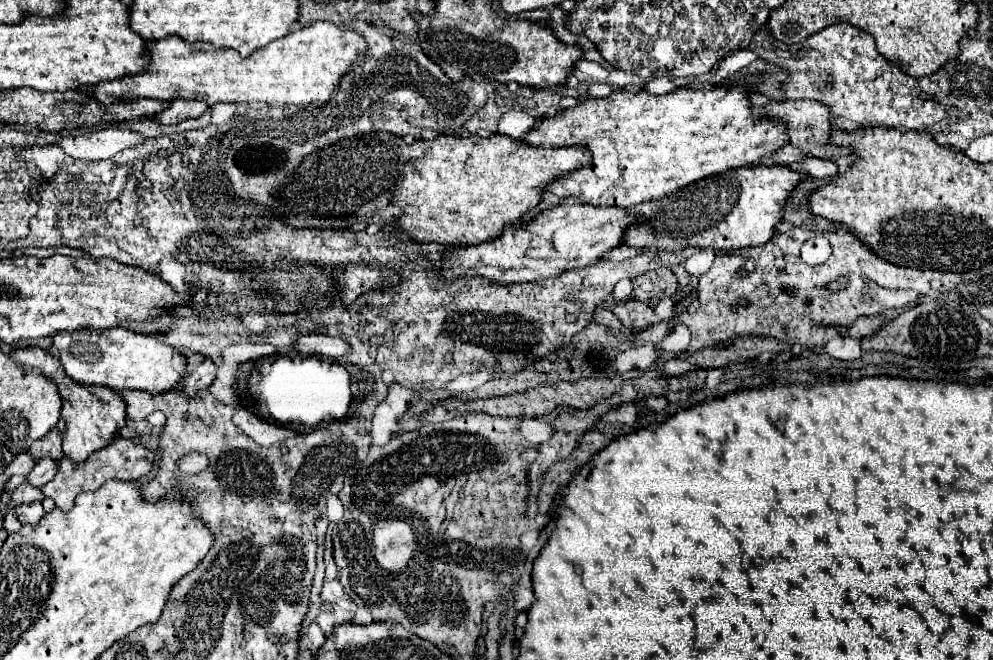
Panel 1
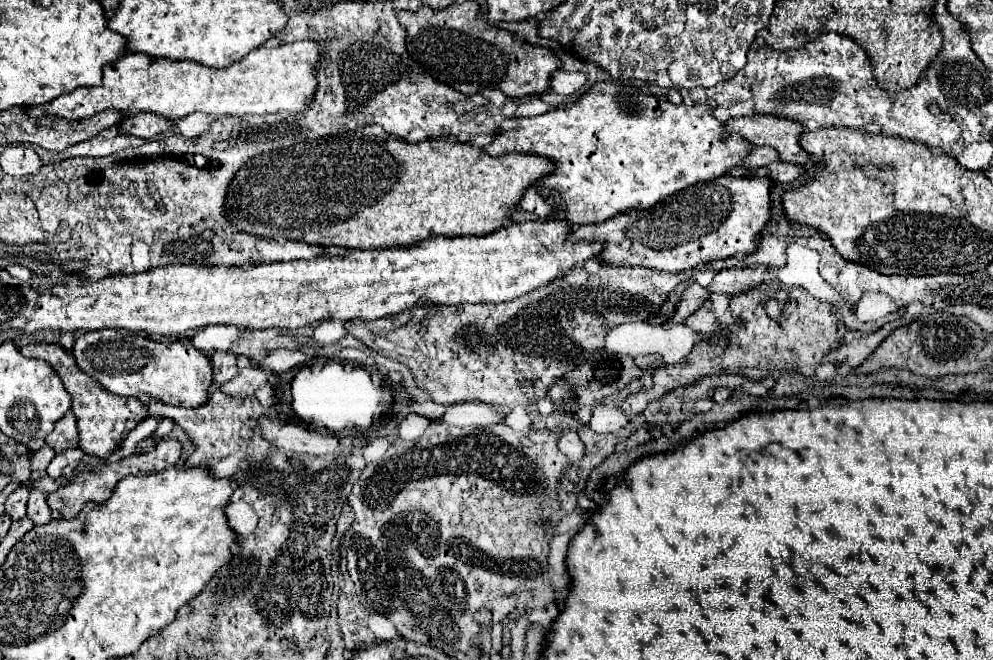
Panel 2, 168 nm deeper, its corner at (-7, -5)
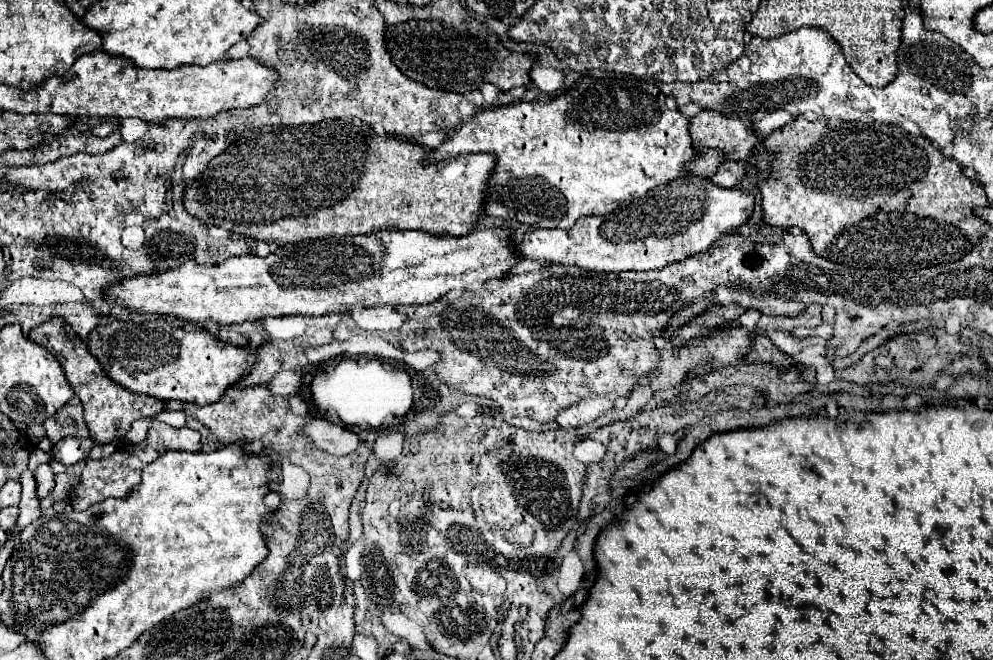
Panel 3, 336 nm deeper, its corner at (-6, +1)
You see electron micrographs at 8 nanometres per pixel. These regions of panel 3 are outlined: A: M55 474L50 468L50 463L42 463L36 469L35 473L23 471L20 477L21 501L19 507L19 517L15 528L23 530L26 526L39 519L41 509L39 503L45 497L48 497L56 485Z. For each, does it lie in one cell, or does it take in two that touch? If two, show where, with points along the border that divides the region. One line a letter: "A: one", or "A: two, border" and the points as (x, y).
A: two, border (34, 473), (36, 493), (41, 499)

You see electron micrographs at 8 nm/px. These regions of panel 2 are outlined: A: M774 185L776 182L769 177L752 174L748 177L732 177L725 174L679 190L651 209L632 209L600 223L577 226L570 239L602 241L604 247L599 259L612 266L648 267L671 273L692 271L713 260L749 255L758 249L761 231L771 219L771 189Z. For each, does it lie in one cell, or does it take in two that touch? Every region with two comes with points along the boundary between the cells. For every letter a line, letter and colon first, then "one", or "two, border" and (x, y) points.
A: one

